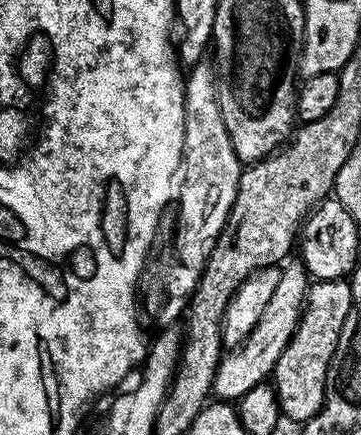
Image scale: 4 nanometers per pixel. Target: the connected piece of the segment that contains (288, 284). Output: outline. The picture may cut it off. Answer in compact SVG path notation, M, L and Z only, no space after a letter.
M295 264L282 270L280 282L260 316L259 323L239 348L231 349L218 363L213 393L219 399L240 400L252 388L263 385L273 375L276 360L280 360L280 352L284 352L298 327L298 319L306 305L307 289L308 275L305 266Z

